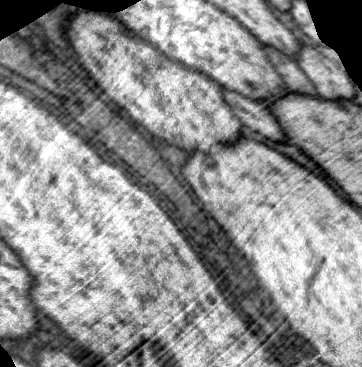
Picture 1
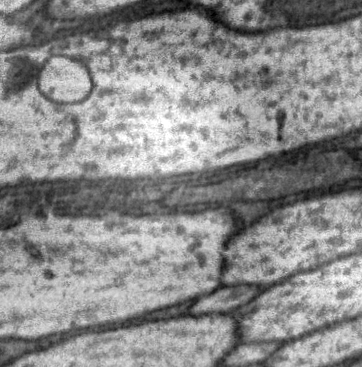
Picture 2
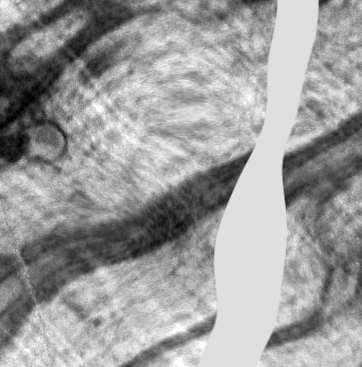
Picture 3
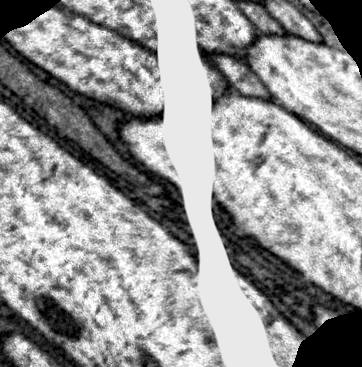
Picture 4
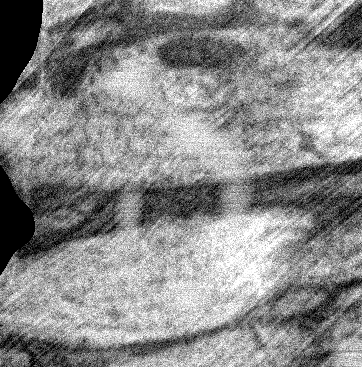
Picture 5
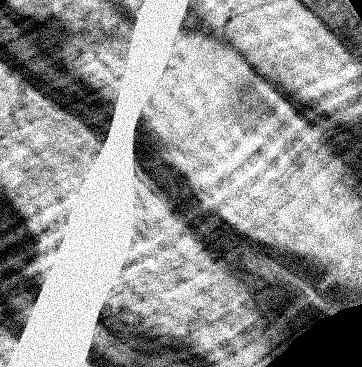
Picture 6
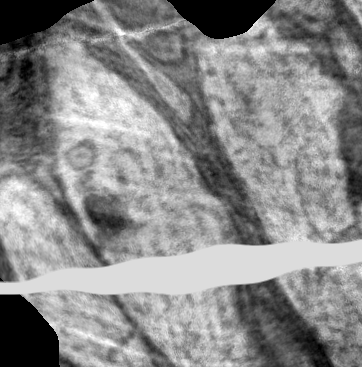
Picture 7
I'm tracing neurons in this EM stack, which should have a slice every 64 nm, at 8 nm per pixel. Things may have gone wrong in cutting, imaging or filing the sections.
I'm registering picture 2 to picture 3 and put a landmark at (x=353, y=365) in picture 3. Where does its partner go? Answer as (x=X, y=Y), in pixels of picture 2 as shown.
(x=209, y=357)

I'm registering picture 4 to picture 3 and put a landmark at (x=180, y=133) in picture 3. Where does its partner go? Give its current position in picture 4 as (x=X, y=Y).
(x=109, y=231)

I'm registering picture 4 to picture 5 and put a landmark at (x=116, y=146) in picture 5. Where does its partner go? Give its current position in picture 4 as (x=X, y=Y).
(x=166, y=324)

